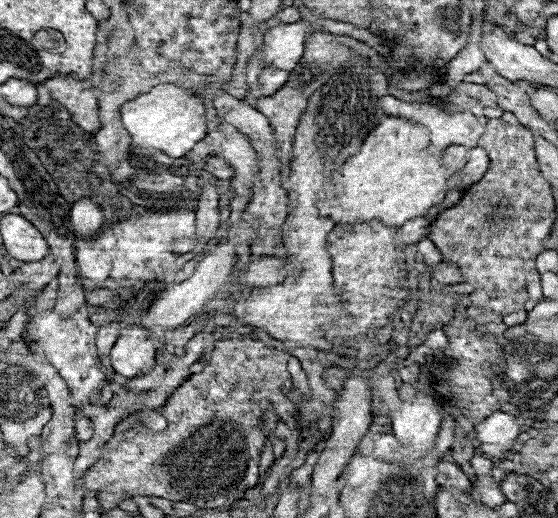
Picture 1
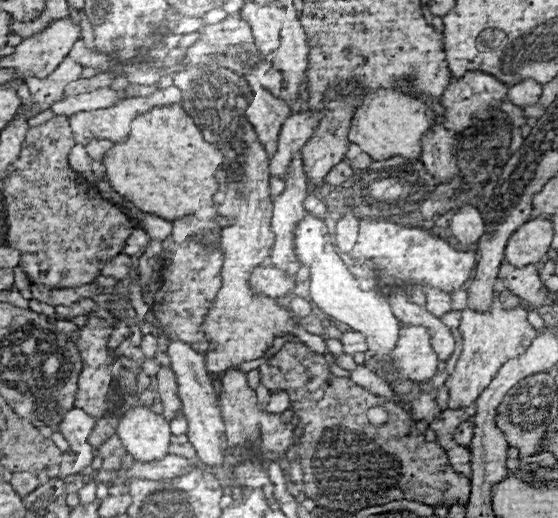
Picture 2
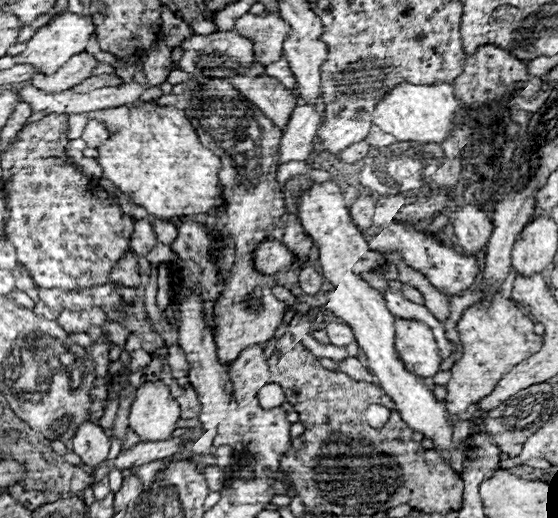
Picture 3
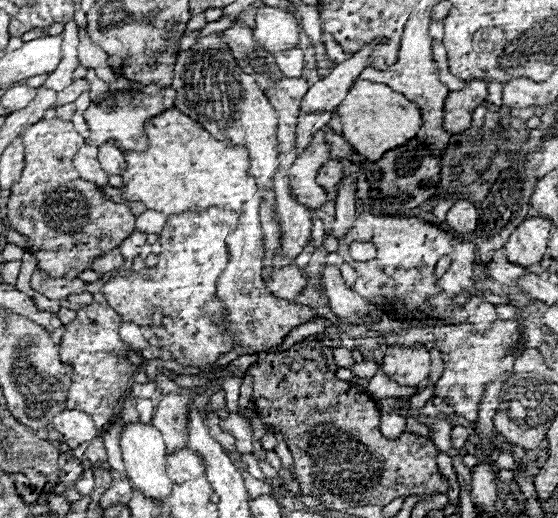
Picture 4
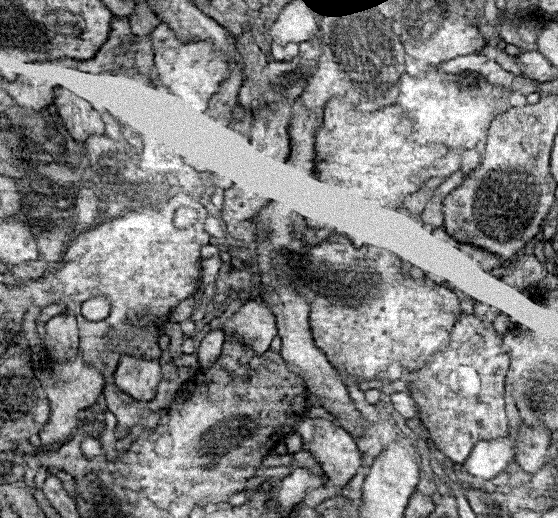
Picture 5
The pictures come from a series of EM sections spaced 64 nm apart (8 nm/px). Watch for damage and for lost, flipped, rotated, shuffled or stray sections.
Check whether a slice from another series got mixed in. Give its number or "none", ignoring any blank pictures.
none

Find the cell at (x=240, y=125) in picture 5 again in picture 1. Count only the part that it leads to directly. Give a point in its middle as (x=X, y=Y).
(x=216, y=166)

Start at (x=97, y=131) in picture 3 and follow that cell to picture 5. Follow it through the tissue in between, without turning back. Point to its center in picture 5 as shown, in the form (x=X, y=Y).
(x=445, y=166)

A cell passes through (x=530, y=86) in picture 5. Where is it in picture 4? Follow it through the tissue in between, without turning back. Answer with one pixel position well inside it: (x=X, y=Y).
(x=73, y=92)

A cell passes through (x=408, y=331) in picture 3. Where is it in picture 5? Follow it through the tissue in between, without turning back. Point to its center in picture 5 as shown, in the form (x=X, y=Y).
(x=140, y=378)

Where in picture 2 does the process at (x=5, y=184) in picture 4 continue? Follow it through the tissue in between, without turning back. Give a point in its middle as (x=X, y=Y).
(x=8, y=146)

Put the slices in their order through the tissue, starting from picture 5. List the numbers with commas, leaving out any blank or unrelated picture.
5, 4, 1, 2, 3

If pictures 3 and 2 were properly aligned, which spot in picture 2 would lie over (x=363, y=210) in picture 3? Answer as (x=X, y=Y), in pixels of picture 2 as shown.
(x=348, y=239)

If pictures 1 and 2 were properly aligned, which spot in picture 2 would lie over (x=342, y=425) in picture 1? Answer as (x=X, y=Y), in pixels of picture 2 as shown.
(x=215, y=442)

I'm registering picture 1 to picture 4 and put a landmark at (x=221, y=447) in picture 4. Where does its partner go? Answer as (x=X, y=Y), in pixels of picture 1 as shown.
(x=334, y=431)

